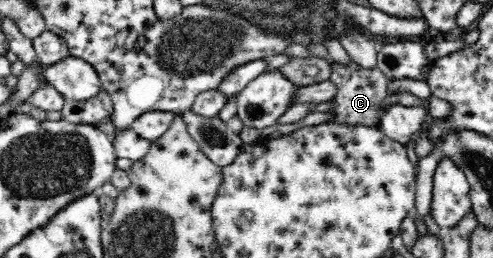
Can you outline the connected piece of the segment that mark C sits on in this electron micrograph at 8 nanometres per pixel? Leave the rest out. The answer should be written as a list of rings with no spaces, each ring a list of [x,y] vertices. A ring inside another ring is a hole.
[[[330,58],[328,59],[331,64],[331,78],[329,81],[338,87],[336,97],[330,100],[330,102],[336,105],[330,111],[335,114],[335,118],[328,123],[370,125],[372,127],[378,127],[384,133],[381,130],[381,124],[379,124],[379,119],[382,118],[382,114],[385,111],[384,107],[381,107],[381,102],[389,96],[405,93],[405,91],[393,92],[392,94],[388,92],[387,86],[391,80],[382,74],[378,66],[374,69],[362,69],[360,65],[356,65],[352,60],[349,66],[342,66],[340,63],[334,63],[334,61],[330,61]]]

